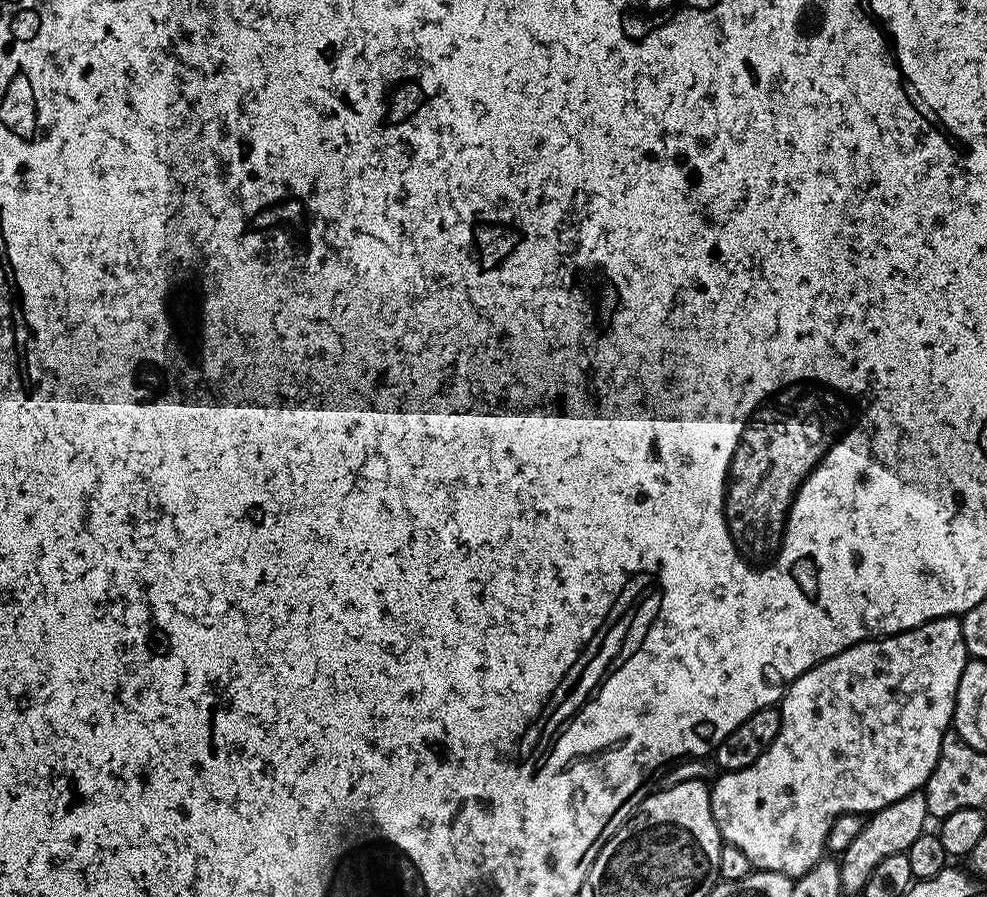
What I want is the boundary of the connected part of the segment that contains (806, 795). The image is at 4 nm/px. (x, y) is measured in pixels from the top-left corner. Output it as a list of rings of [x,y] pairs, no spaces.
[[[943,616],[917,628],[897,632],[895,636],[863,640],[860,644],[847,648],[846,651],[822,661],[806,674],[802,674],[794,683],[788,685],[784,699],[778,705],[782,726],[778,730],[778,738],[770,742],[770,750],[766,750],[766,754],[762,754],[762,758],[758,758],[754,766],[746,766],[746,770],[717,775],[716,785],[714,783],[711,785],[712,813],[720,831],[721,841],[738,846],[738,850],[742,850],[742,854],[750,858],[753,869],[797,878],[807,874],[825,855],[826,834],[830,834],[830,826],[842,814],[851,812],[871,814],[890,806],[890,802],[898,802],[898,798],[921,791],[940,757],[942,738],[945,732],[949,731],[952,711],[956,705],[958,678],[962,678],[962,670],[969,658],[968,647],[964,641],[963,623],[955,616]]]

